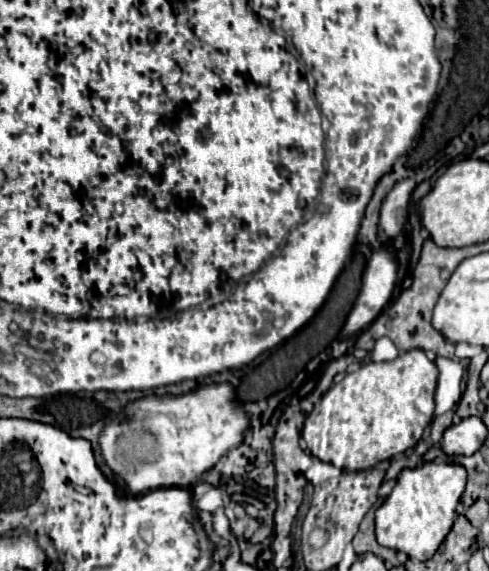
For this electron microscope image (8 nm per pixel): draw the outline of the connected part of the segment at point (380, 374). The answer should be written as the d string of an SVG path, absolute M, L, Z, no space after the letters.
M409 350L393 362L369 362L323 394L305 420L303 440L315 458L343 472L373 468L421 440L425 426L433 420L435 386L437 366L423 350Z

